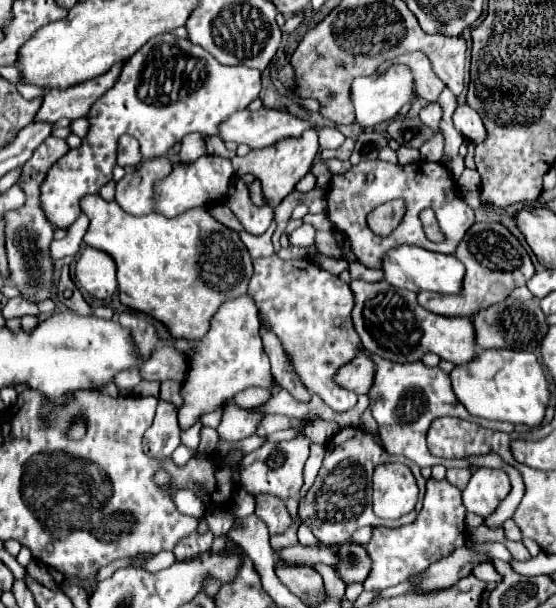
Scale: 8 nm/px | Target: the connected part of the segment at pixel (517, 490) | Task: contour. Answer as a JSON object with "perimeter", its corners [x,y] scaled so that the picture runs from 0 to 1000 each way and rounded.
{"perimeter":[[[926,776],[926,780],[915,780],[915,786],[919,786],[919,799],[923,799],[919,809],[915,809],[915,816],[899,826],[897,832],[883,849],[872,852],[872,862],[883,865],[883,868],[901,865],[912,852],[919,852],[923,842],[926,842],[926,836],[933,832],[937,819],[941,819],[944,799],[941,799],[941,786],[937,786],[937,780]]]}

